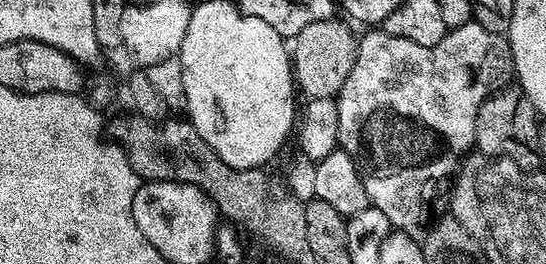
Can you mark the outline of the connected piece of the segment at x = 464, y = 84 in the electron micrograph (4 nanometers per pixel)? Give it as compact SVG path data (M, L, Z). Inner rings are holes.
M472 20L465 26L448 29L441 43L433 43L433 47L397 39L379 27L367 32L371 33L358 38L353 63L334 98L339 124L338 148L353 159L368 202L389 219L392 230L419 235L432 220L431 204L447 185L455 153L470 150L475 144L475 124L481 103L500 88L502 77L512 72L511 42L504 34L485 31L485 27ZM431 129L452 150L431 149Z

